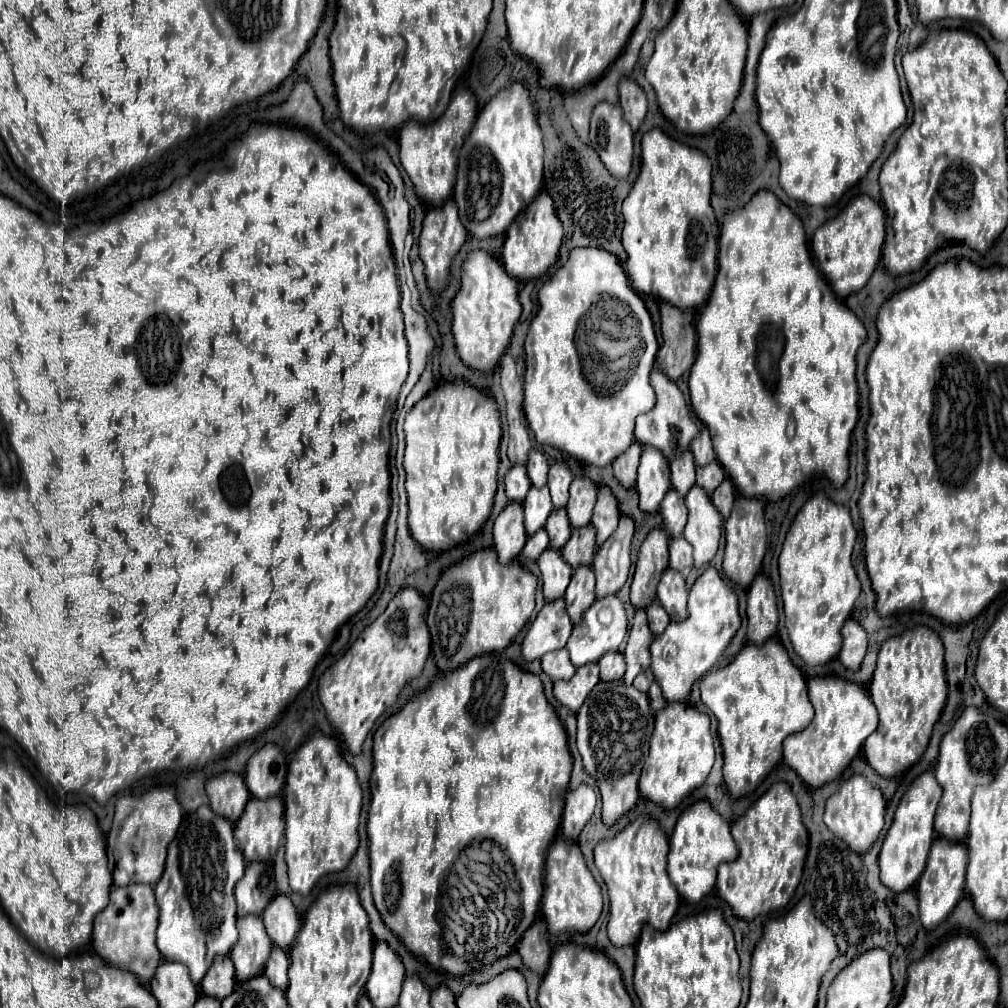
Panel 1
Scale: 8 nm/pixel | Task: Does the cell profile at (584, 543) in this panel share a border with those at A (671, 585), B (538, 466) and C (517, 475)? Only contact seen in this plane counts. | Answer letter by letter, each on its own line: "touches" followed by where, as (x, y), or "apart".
A: apart
B: apart
C: apart

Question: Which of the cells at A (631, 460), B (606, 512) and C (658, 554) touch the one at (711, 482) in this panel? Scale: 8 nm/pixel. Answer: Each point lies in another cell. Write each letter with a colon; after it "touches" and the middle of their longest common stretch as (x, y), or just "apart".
A: apart
B: apart
C: apart

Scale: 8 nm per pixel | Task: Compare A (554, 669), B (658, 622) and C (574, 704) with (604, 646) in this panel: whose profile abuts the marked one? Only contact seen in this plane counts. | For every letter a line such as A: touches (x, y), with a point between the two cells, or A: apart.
A: touches (570, 658)
B: apart
C: touches (587, 663)

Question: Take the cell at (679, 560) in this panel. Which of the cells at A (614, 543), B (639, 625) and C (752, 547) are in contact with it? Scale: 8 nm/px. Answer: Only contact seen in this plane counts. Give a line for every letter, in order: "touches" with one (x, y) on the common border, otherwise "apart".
A: apart
B: apart
C: apart

